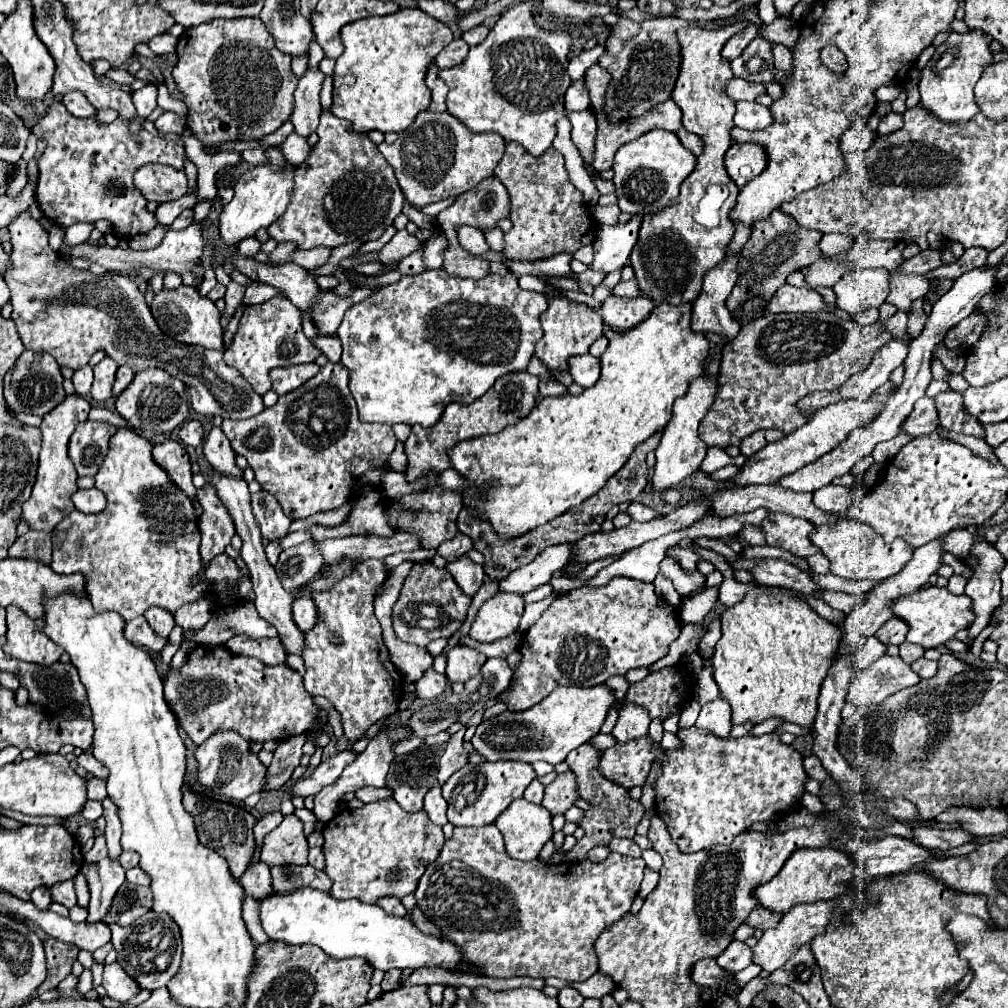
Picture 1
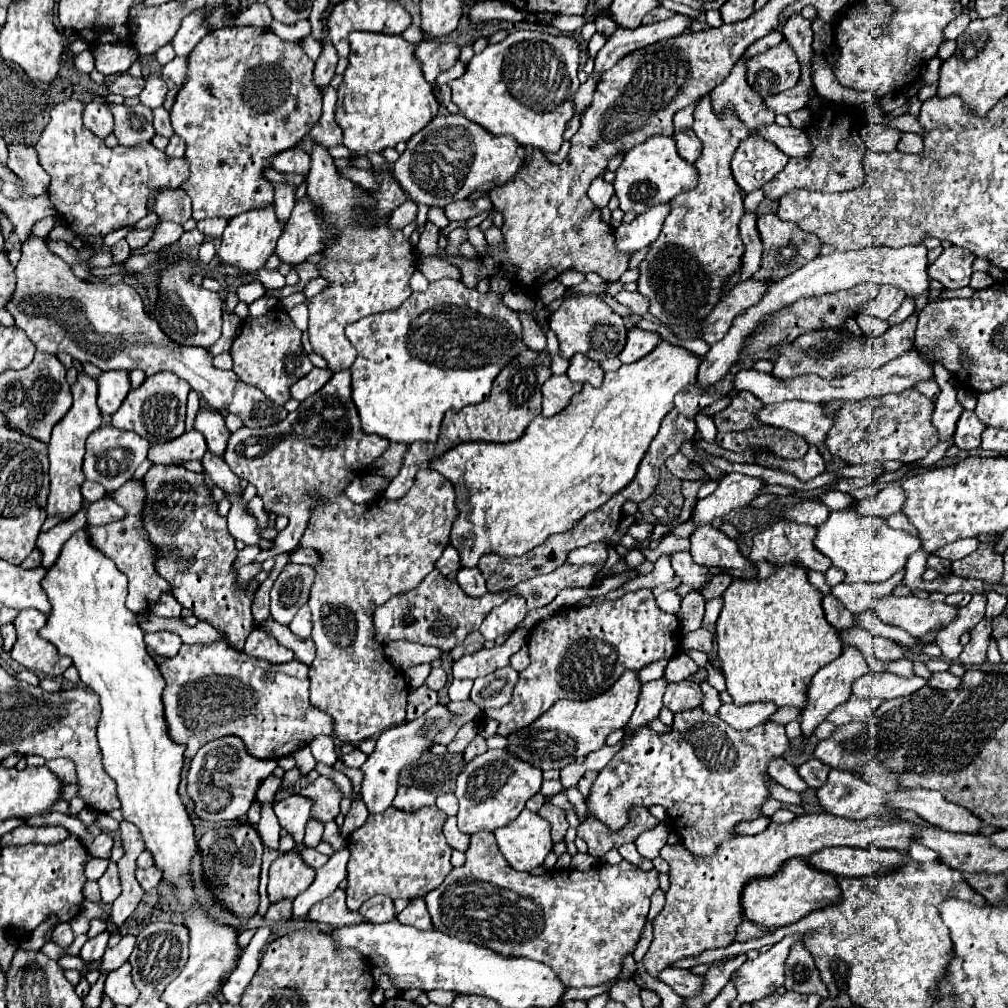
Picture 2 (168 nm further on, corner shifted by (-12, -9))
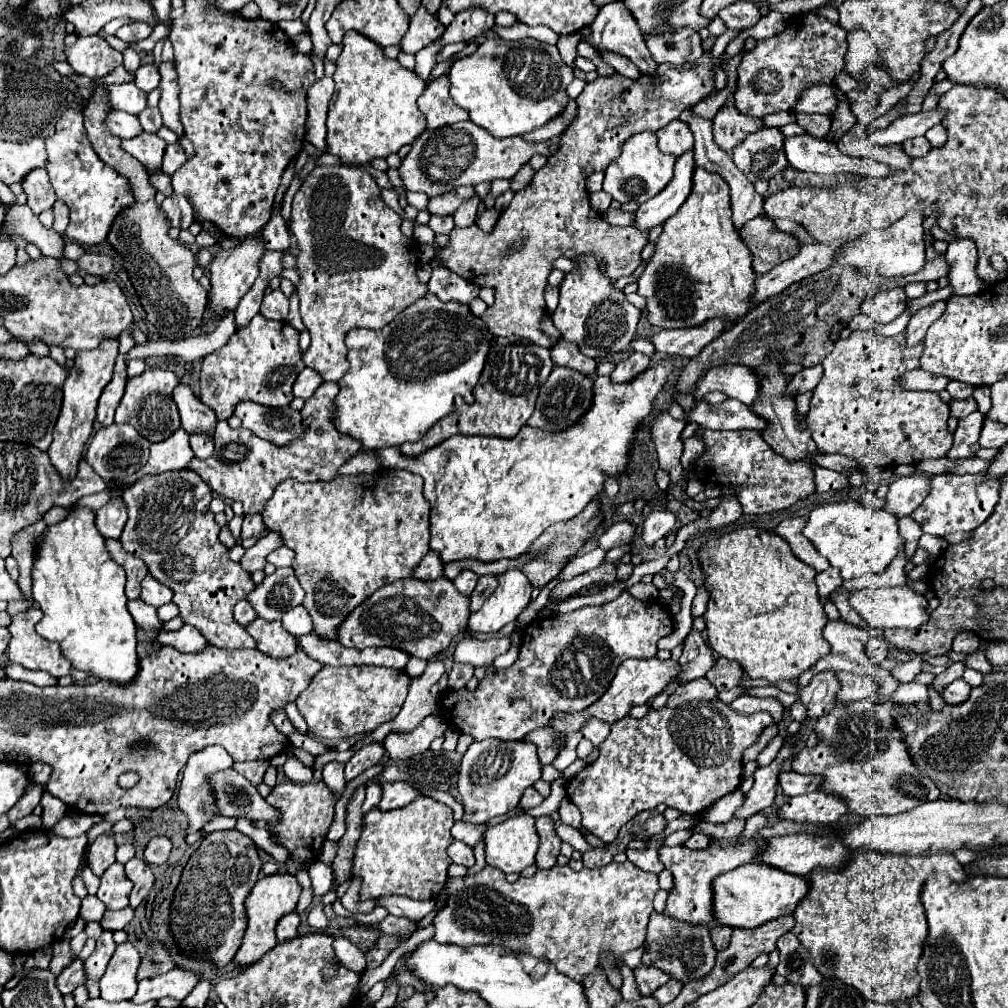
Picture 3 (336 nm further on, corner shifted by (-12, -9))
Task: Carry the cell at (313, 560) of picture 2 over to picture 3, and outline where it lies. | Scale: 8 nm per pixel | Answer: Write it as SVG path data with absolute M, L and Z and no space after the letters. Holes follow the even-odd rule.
M277 547L267 555L267 563L273 563L275 567L289 567L293 563L293 551L287 547Z

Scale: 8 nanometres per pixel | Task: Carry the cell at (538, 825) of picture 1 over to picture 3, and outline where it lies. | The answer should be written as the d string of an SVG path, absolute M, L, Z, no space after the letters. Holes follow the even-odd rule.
M531 815L509 817L491 825L485 833L485 861L503 873L519 873L533 865L537 853L537 831Z

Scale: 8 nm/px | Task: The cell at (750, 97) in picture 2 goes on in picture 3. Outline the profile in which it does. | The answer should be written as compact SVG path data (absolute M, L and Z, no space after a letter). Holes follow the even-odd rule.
M735 105L721 107L713 119L713 139L725 153L731 153L749 133L763 129L763 121L737 113Z

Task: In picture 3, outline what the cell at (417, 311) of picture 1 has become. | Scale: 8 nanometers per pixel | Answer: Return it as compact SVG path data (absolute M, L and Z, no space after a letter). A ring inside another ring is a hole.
M431 293L415 301L405 313L399 313L393 323L379 331L353 329L345 339L349 347L349 369L341 381L337 381L339 393L333 399L335 429L361 441L363 449L397 447L405 441L417 441L417 437L423 437L439 419L455 411L457 395L461 395L465 403L473 403L473 385L485 365L491 339L493 335L481 325L479 317L471 315L467 305L455 301L443 303Z

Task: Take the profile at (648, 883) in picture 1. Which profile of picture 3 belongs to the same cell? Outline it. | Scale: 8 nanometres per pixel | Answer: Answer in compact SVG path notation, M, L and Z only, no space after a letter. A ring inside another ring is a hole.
M653 913L647 927L647 939L643 943L643 963L653 965L659 971L667 973L671 979L681 981L683 985L689 981L703 979L715 965L717 951L709 941L709 929L703 925L689 925L687 921L673 919L665 913Z

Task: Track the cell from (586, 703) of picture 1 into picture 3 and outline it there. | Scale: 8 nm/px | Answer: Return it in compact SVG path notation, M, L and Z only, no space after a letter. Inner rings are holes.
M653 657L653 659L627 659L623 661L623 665L617 669L617 675L615 675L615 681L611 683L611 687L605 691L605 695L601 699L597 699L587 711L581 711L577 715L565 715L565 713L559 713L553 721L553 729L559 731L563 735L563 739L567 737L569 731L579 731L583 721L587 717L597 717L601 721L609 721L609 723L615 723L619 719L623 719L629 709L633 707L633 703L639 703L639 705L645 705L651 697L659 695L669 683L677 681L679 675L681 675L681 665L679 661L673 661L673 659L659 659L659 657Z

